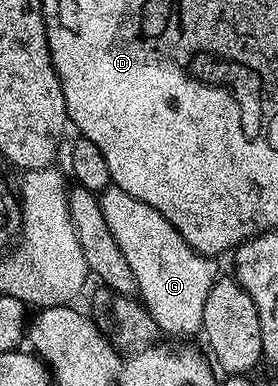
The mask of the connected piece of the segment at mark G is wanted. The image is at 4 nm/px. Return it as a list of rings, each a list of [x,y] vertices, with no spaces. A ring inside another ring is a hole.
[[[109,186],[98,197],[106,225],[130,264],[130,270],[134,270],[139,299],[161,333],[192,336],[196,332],[197,335],[204,326],[206,298],[218,279],[217,261],[195,252],[162,213],[146,202],[138,202],[138,198],[126,194],[126,190]]]

